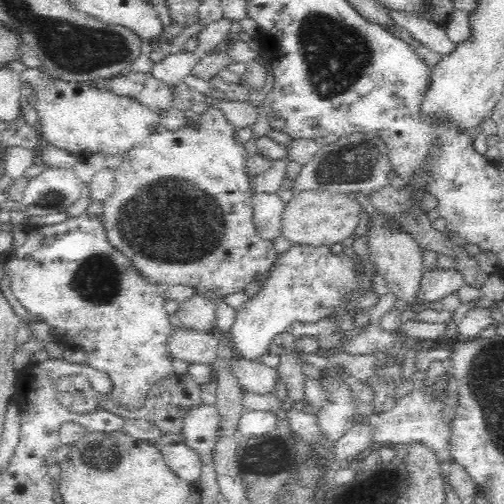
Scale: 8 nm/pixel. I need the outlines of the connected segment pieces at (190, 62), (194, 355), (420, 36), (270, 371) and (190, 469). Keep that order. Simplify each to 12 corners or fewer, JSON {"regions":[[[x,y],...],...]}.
{"regions":[[[195,52],[168,54],[150,72],[176,86],[199,59]],[[185,327],[172,330],[168,349],[191,364],[212,364],[217,337]],[[391,15],[397,26],[408,30],[415,40],[451,57],[457,44],[442,26],[412,15]],[[262,362],[231,363],[242,390],[275,395],[281,379]],[[184,441],[160,448],[165,463],[188,483],[198,480],[199,454]]]}

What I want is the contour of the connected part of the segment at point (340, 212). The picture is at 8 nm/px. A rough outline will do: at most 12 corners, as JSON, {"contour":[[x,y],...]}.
{"contour":[[294,191],[281,236],[292,247],[350,241],[361,206],[345,193]]}

